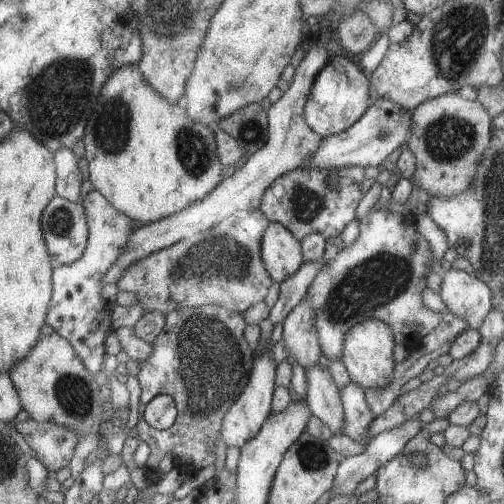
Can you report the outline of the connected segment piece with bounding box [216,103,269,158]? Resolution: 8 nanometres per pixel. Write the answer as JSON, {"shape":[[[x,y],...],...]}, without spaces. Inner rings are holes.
{"shape":[[[250,103],[227,114],[216,126],[234,137],[246,158],[257,153],[266,144],[269,135],[267,113],[261,103]]]}

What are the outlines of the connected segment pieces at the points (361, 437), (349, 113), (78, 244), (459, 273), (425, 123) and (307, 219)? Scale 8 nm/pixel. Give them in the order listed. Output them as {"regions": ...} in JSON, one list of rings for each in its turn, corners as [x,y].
{"regions":[[[[351,380],[339,393],[344,409],[343,434],[354,442],[368,444],[370,438],[367,436],[367,430],[375,416],[366,400],[365,388]]],[[[337,52],[330,60],[328,64],[320,70],[315,76],[313,83],[311,84],[310,94],[305,100],[304,107],[304,120],[306,124],[322,138],[332,136],[350,128],[351,124],[354,124],[361,116],[366,112],[366,109],[370,106],[370,82],[368,73],[365,72],[360,66],[354,64],[350,55],[346,55],[344,52]]],[[[54,195],[43,210],[42,230],[55,265],[72,264],[84,254],[89,228],[82,203]]],[[[452,267],[442,275],[440,294],[444,304],[454,314],[478,329],[493,307],[490,287],[476,275]]],[[[458,92],[437,96],[409,109],[411,135],[408,148],[415,156],[415,179],[424,195],[451,197],[464,192],[475,177],[475,170],[490,142],[492,117],[478,101],[469,101]]],[[[346,167],[343,169],[308,169],[298,168],[275,178],[262,195],[259,209],[271,223],[280,223],[301,241],[311,232],[319,232],[325,239],[339,237],[349,222],[357,219],[356,211],[363,199],[362,182],[364,182],[364,167]]]]}

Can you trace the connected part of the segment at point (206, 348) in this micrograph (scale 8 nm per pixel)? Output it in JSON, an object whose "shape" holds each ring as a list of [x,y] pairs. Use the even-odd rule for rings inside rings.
{"shape":[[[220,305],[186,307],[170,311],[165,315],[164,328],[151,344],[153,351],[150,356],[139,362],[137,374],[142,393],[139,401],[139,421],[136,427],[139,431],[139,439],[146,442],[151,450],[145,463],[147,473],[158,471],[160,461],[168,452],[175,454],[176,461],[186,462],[196,470],[214,464],[216,458],[214,443],[221,436],[224,415],[244,390],[253,365],[254,352],[244,337],[246,325],[242,313],[233,313]],[[156,395],[170,395],[177,406],[178,414],[174,424],[164,430],[152,428],[142,415],[144,406]]]}

